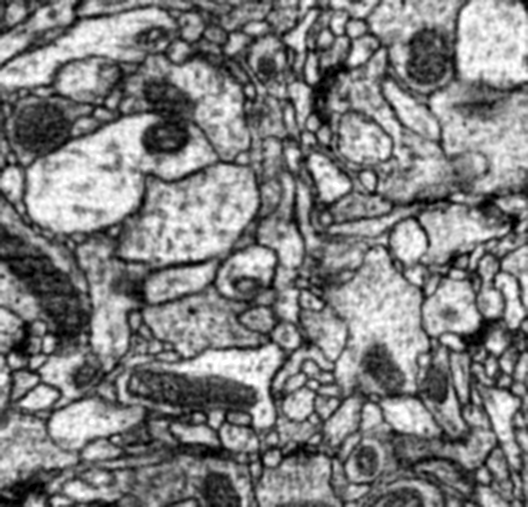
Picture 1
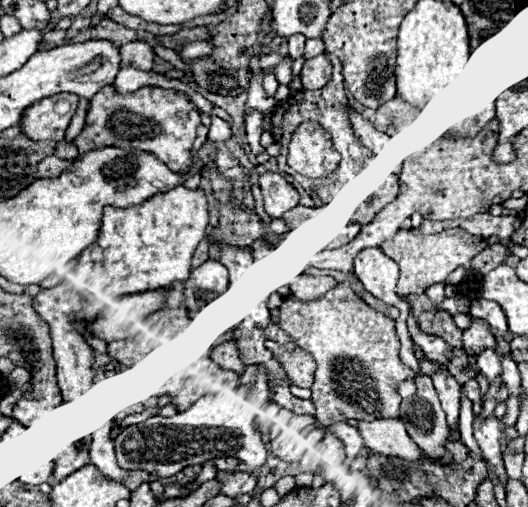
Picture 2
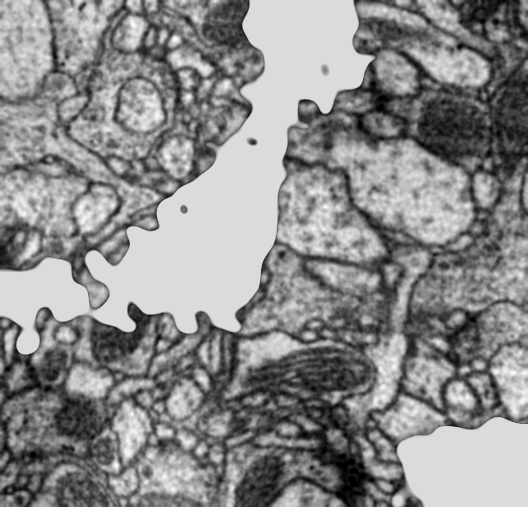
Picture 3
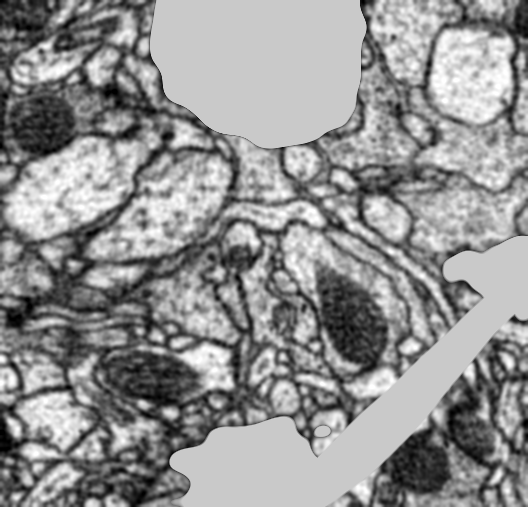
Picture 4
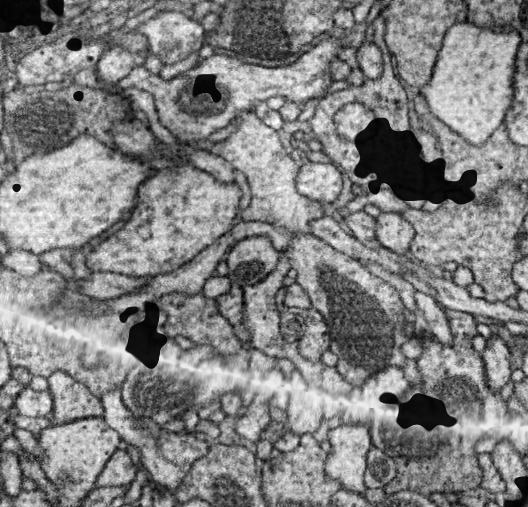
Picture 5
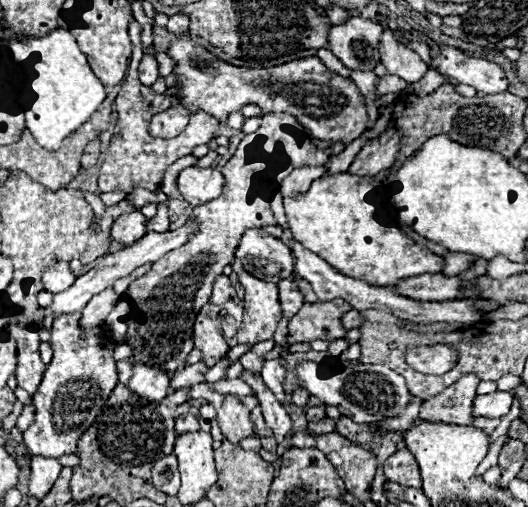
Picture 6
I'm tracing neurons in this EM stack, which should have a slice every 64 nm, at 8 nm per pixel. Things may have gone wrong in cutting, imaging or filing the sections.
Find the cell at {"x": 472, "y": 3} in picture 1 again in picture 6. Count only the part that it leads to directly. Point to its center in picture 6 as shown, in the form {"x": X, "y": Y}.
{"x": 59, "y": 92}

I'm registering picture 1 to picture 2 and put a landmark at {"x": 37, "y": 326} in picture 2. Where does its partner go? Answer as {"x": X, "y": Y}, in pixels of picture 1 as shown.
{"x": 75, "y": 287}

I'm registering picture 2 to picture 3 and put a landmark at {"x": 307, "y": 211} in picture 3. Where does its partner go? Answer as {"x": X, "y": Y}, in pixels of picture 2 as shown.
{"x": 143, "y": 247}

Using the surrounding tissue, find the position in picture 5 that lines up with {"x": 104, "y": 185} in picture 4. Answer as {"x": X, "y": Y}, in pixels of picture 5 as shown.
{"x": 106, "y": 194}

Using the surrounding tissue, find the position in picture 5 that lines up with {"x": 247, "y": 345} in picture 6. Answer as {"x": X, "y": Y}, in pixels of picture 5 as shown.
{"x": 273, "y": 349}

